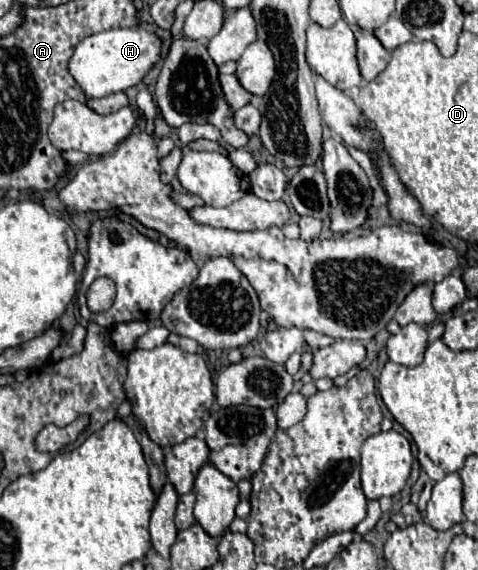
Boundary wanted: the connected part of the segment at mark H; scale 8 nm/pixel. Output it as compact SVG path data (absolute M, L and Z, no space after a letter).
M141 27L109 29L83 39L69 61L69 71L85 91L87 99L105 97L141 83L141 79L161 61L161 39Z

